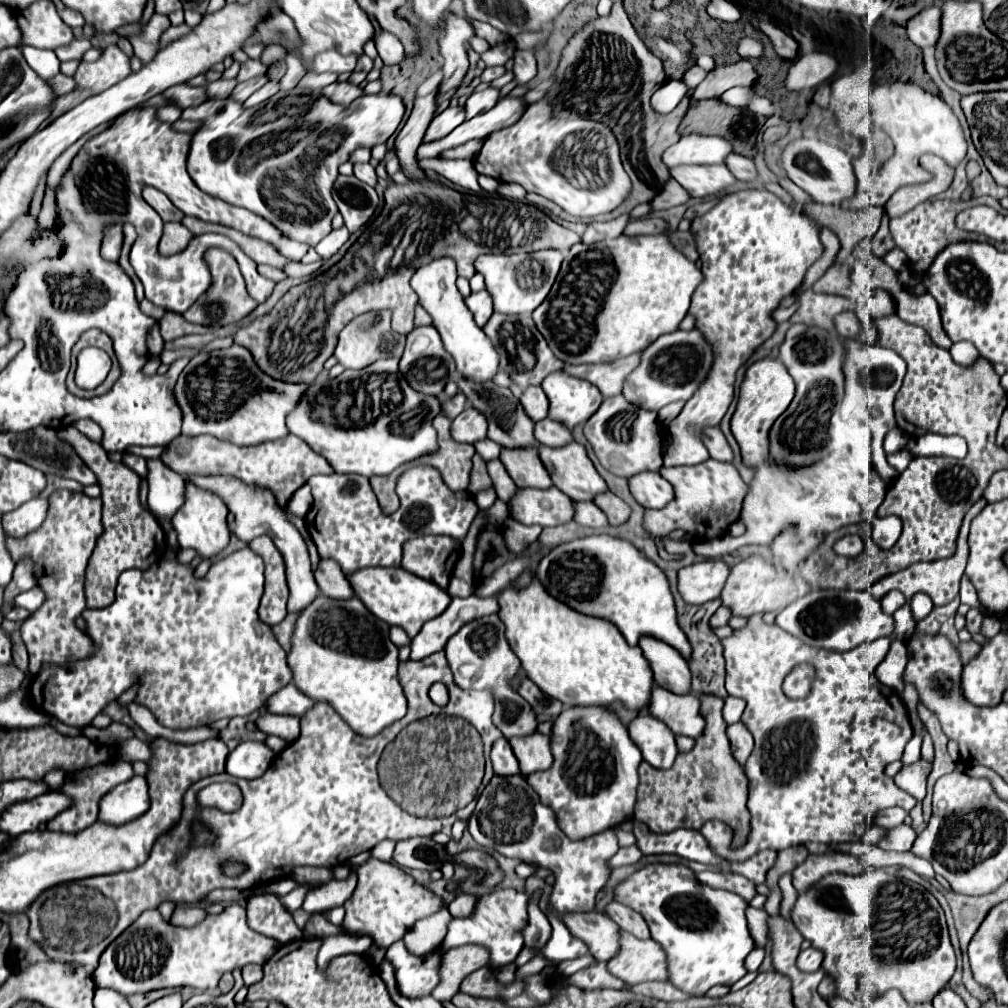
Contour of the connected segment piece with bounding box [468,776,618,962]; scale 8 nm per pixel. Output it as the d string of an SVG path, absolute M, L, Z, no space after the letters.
M494 776L478 798L476 810L468 822L468 830L480 846L494 848L508 858L518 858L522 862L534 864L538 868L550 868L554 872L556 884L552 892L552 908L548 912L552 938L544 954L554 962L584 956L588 952L586 944L570 936L570 932L562 924L562 914L594 910L596 894L606 884L610 874L606 862L618 852L618 840L614 830L604 830L580 842L568 840L566 836L562 836L554 812L538 800L538 794L526 784L522 776Z

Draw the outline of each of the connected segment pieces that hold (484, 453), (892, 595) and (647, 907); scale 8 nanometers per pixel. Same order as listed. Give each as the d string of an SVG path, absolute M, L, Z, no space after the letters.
M486 438L486 440L478 440L478 444L474 444L474 448L476 448L476 454L480 454L484 460L492 460L492 458L500 456L502 446L498 446Z
M898 590L888 592L888 594L880 600L880 604L882 604L884 612L896 612L904 602L906 602L906 598L904 598L904 594L902 594L902 592L898 592Z
M648 864L636 870L632 876L622 880L614 888L614 900L624 906L630 906L634 912L644 916L652 940L656 940L666 952L670 982L682 992L692 996L704 996L712 986L716 984L732 986L746 974L744 958L754 948L754 940L748 934L748 924L744 916L748 904L738 894L700 884L696 880L696 874L684 864Z

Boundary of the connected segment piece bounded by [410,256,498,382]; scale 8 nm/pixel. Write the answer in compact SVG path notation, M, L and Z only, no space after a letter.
M450 256L432 260L430 264L418 268L410 280L410 286L418 294L418 304L432 316L432 326L440 332L444 348L456 360L456 368L464 378L484 382L492 380L498 372L498 354L484 332L474 324L470 310L464 304L462 294L456 288L456 262Z

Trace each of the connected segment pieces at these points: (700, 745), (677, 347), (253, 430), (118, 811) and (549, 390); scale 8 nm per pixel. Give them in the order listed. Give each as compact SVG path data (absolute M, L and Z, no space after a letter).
M700 694L702 718L706 720L706 732L694 740L690 752L678 754L678 760L668 770L656 770L642 762L638 768L638 804L634 806L634 818L644 822L652 832L666 834L678 828L700 830L706 820L718 818L734 828L734 846L746 840L750 830L750 812L746 808L748 800L748 780L742 766L734 760L730 752L730 742L726 738L726 722L722 718L724 700L712 694Z
M676 330L664 334L660 340L642 350L640 364L624 380L622 394L626 396L626 400L630 400L630 404L642 406L646 410L660 410L662 406L674 400L690 400L692 394L700 388L700 384L708 376L712 360L714 360L712 348L702 338L700 332Z
M232 344L230 348L196 354L182 370L174 398L184 414L182 434L210 434L230 444L252 446L288 434L286 414L296 406L306 388L304 384L288 384L270 378L256 366L244 346Z
M144 776L118 784L100 800L100 820L108 824L126 824L150 808L148 784Z
M552 372L542 382L542 388L550 400L548 416L566 424L566 428L586 422L604 400L594 384L566 372Z

